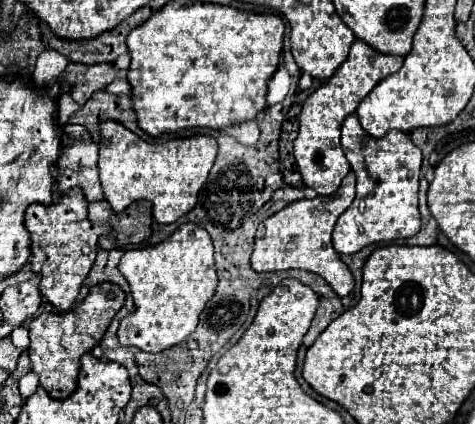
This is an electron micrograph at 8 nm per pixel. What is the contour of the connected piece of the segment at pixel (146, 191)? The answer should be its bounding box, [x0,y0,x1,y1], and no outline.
[100,121,218,223]

